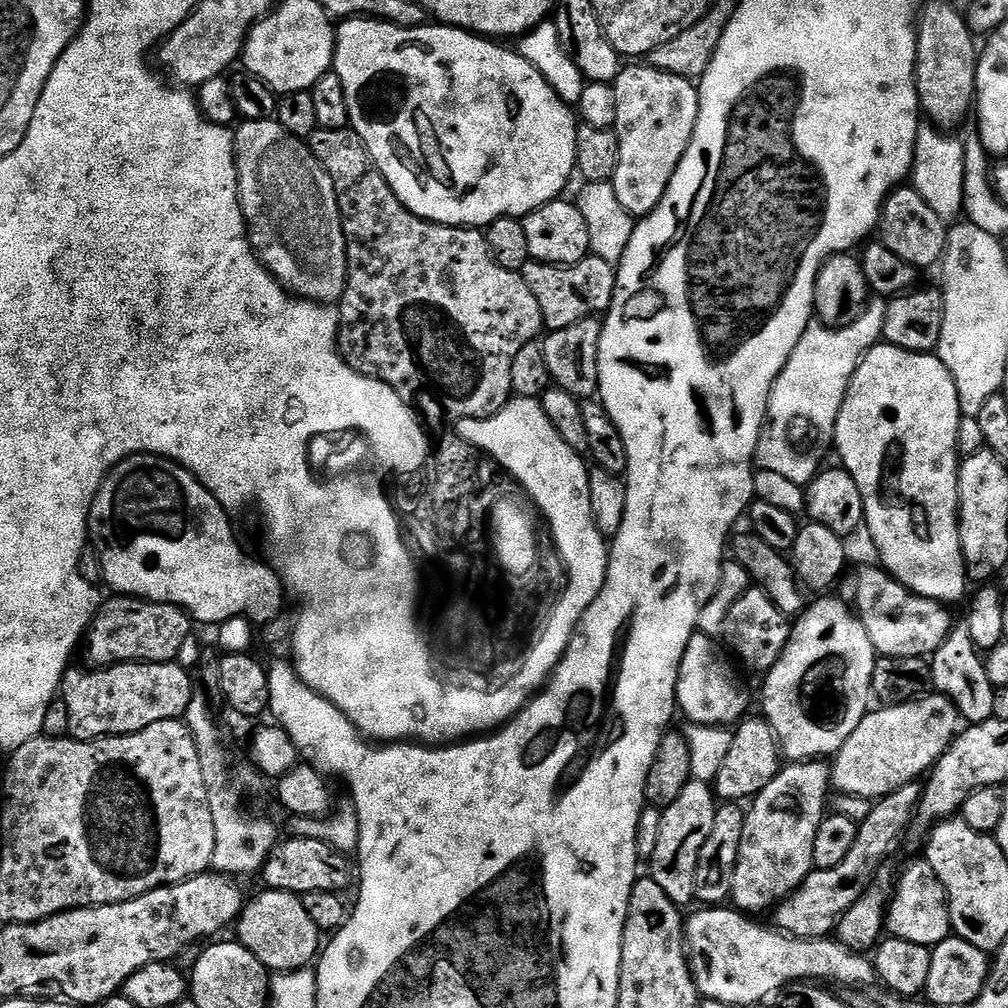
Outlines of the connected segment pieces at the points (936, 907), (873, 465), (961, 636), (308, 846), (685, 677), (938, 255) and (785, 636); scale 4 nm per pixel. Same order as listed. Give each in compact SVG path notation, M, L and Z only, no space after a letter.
M917 858L913 864L905 866L904 873L895 881L886 905L886 932L889 937L930 949L953 935L946 890L942 882L938 882L938 874L934 874L934 866L930 866L928 860Z
M881 342L865 354L856 367L852 381L848 387L846 398L840 407L834 441L836 440L836 452L840 455L839 463L858 482L858 490L862 494L864 503L864 524L866 532L872 535L872 544L880 555L879 563L885 572L889 572L902 586L909 588L914 594L922 598L937 600L945 606L953 606L964 596L964 591L970 587L968 569L964 567L964 551L960 545L960 499L958 498L958 478L960 477L961 457L956 451L958 440L958 422L962 413L958 402L958 390L954 386L954 378L950 370L941 362L939 356L927 352L907 352L898 346Z
M953 627L944 645L934 653L934 688L939 695L945 696L956 707L956 713L960 715L961 721L973 725L992 719L997 687L990 682L988 672L984 668L984 660L974 646L967 627Z
M293 835L292 840L281 839L272 853L268 855L268 861L262 869L262 877L269 889L273 892L294 892L303 894L314 890L326 890L327 892L345 891L344 887L354 880L354 864L343 852L337 852L324 840L315 840L309 836Z
M708 634L690 638L680 663L676 702L679 711L685 712L691 723L732 726L747 713L744 711L748 708L748 696L740 689L735 670L728 665L729 657L723 651L720 653L712 640L715 639Z
M901 186L892 189L892 193L884 201L884 209L880 211L878 240L891 252L898 254L898 258L902 258L902 262L912 264L918 270L924 270L924 268L934 267L935 264L937 267L943 261L944 247L948 241L948 228L945 221L940 220L938 214L934 214L934 210L930 210L930 206L926 206L922 194L918 194L916 189L911 186Z
M750 586L730 606L722 639L728 643L727 651L733 657L736 655L750 671L766 674L778 662L791 633L789 617L784 616L782 610L778 610L778 606L774 606L774 602L770 602L770 598L760 588Z

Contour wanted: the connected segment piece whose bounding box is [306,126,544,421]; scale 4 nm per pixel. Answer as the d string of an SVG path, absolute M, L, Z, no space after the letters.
M350 126L342 130L317 128L316 133L306 143L326 170L326 174L330 174L330 178L334 182L338 210L342 218L342 230L346 234L348 281L344 297L338 302L340 326L336 334L340 357L358 374L369 376L390 386L390 390L394 390L394 394L398 394L400 400L415 402L420 395L429 396L434 403L444 407L445 414L452 416L453 421L484 420L496 412L501 412L513 395L510 366L514 366L514 357L518 355L518 350L522 350L524 344L533 343L544 328L542 310L538 310L538 301L534 299L530 286L526 286L523 275L506 270L502 266L498 266L498 262L494 262L494 258L490 254L487 235L481 229L451 224L433 224L430 220L424 220L422 217L414 215L394 194L394 190L388 185L386 178L378 170L378 166L372 161L372 155L369 154L360 137Z

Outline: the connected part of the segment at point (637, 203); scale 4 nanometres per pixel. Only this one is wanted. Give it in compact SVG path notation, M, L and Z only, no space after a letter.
M647 66L621 67L616 75L614 87L618 98L618 118L614 129L618 138L618 170L614 170L610 183L614 194L618 194L618 202L622 202L622 207L632 217L643 218L653 212L658 202L662 202L670 186L670 178L674 178L674 170L678 170L678 162L682 162L690 146L694 126L698 122L700 94L693 81Z

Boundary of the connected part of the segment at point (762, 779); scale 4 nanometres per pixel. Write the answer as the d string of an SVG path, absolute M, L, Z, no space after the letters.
M744 718L735 725L730 742L730 754L722 762L714 781L714 795L720 802L748 802L758 795L779 774L782 767L780 744L768 721Z

